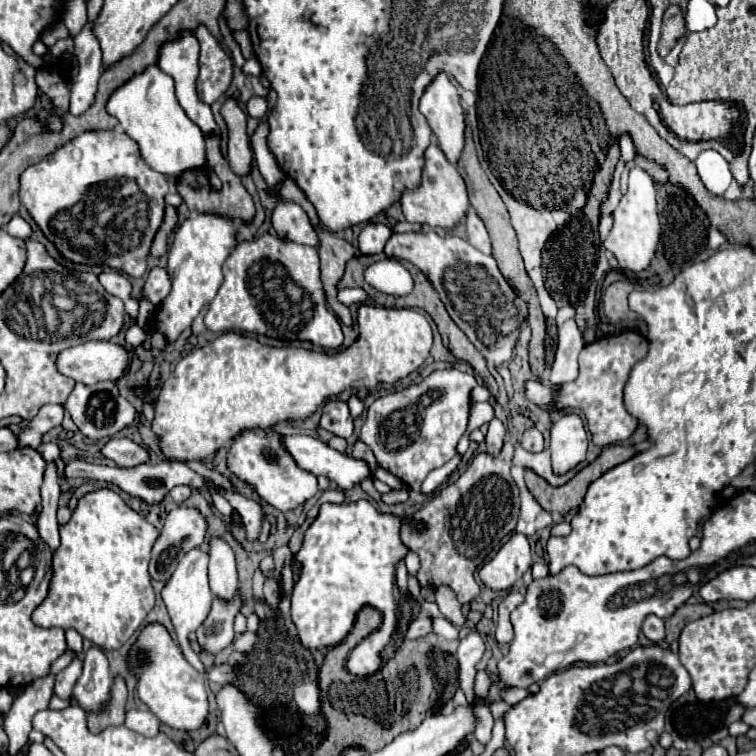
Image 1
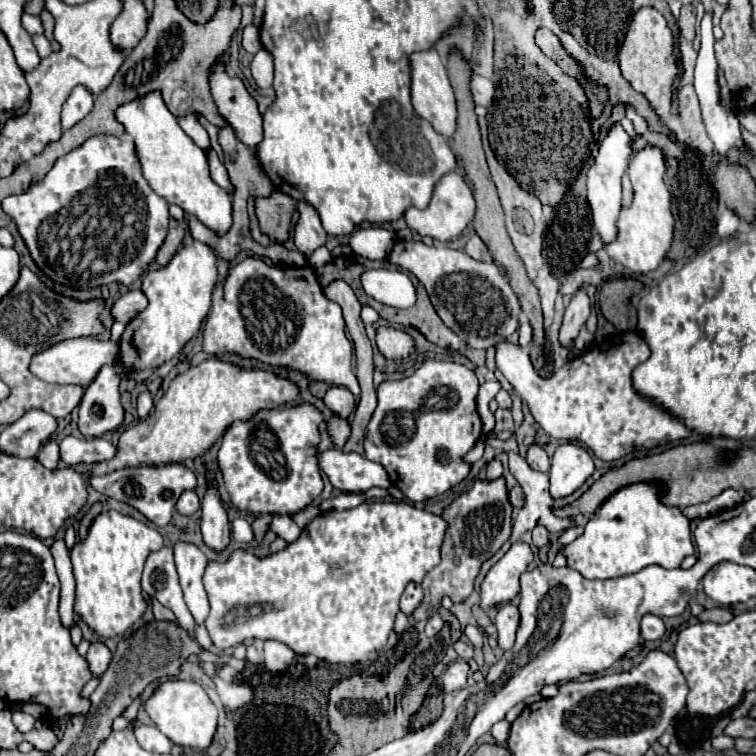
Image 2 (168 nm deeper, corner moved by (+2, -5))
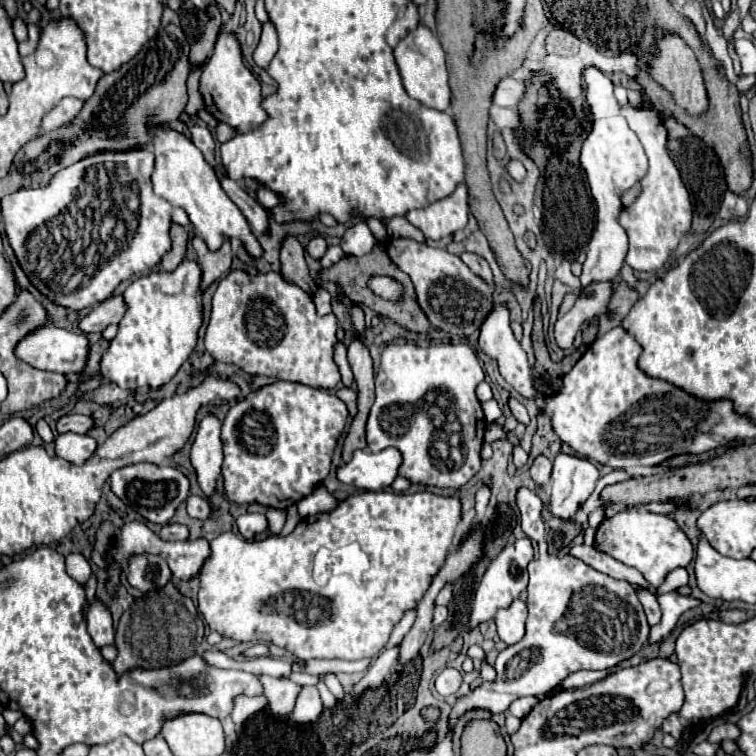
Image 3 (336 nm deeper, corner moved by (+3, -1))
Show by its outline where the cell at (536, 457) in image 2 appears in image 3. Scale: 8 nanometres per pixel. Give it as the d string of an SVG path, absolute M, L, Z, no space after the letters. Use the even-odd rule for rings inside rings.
M536 457L530 467L530 475L534 483L540 487L546 487L550 483L550 473L552 473L552 463L546 457Z

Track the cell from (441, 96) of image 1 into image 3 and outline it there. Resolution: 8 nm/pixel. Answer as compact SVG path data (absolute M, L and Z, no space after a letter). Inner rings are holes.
M420 21L414 31L410 31L394 49L396 65L402 75L402 83L406 93L412 99L418 99L422 105L446 111L450 107L450 87L448 87L448 73L444 63L444 51L436 35Z

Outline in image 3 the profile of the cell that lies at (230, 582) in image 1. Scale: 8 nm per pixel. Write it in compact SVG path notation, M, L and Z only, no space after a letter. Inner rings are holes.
M208 413L196 431L196 439L192 445L192 465L198 475L198 483L206 495L216 489L216 479L220 477L222 467L222 443L220 443L220 419Z

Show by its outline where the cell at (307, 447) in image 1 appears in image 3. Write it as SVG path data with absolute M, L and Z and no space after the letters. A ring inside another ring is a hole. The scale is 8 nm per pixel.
M388 447L376 455L368 449L358 449L352 461L338 469L338 479L358 489L384 491L396 479L400 465L402 457L398 449Z

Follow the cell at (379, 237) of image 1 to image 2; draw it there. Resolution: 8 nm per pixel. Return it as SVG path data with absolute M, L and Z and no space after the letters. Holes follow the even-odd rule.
M369 227L369 229L359 229L351 235L351 249L365 257L365 259L387 259L387 255L393 249L393 233L383 229L383 227Z

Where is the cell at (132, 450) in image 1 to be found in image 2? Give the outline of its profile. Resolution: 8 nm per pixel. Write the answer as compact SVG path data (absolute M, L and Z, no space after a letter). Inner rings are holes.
M65 437L61 441L61 461L67 465L77 463L101 463L109 461L117 455L117 447L105 439L77 439Z

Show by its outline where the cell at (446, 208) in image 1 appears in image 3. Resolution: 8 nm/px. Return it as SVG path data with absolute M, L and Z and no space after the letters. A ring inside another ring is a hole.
M458 185L458 189L450 197L440 199L424 209L412 209L406 219L434 241L464 229L468 223L466 185Z

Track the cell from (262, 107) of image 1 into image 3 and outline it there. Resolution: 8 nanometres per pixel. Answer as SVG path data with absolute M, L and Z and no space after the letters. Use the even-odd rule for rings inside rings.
M262 29L262 37L260 37L260 43L254 51L254 61L258 67L266 69L272 61L272 57L276 55L278 51L278 35L276 35L276 29Z

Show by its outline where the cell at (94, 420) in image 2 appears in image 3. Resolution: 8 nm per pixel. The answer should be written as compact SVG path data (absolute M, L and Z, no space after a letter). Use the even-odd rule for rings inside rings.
M64 415L58 419L56 423L56 431L58 433L88 433L88 429L92 427L92 419L88 415Z

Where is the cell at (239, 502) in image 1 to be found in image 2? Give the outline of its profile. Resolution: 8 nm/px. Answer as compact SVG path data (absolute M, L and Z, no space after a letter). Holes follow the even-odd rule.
M173 463L173 465L153 465L153 467L151 465L127 467L127 469L107 473L107 475L95 475L95 477L89 479L89 483L99 493L135 507L149 521L153 521L157 527L163 527L171 521L171 513L173 513L173 507L175 507L179 495L187 489L197 487L197 477L185 465Z

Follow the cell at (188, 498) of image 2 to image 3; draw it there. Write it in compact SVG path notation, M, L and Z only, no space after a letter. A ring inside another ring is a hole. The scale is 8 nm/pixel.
M190 495L188 497L188 515L196 517L196 519L210 519L214 513L214 505L198 495Z

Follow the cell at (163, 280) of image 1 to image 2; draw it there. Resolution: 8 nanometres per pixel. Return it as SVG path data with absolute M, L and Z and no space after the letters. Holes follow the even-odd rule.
M133 289L133 291L127 291L125 295L121 295L117 299L117 303L113 305L111 313L115 317L115 321L121 321L121 323L127 323L129 319L133 319L133 315L141 313L147 305L147 297L141 289Z

